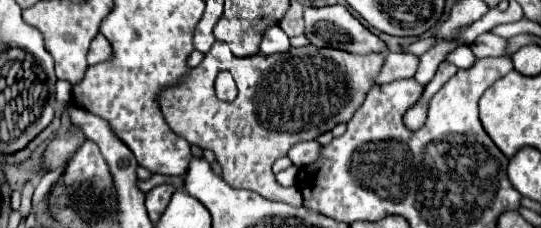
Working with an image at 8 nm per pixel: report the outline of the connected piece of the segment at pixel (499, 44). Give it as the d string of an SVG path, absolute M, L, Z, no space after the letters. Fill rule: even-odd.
M481 34L473 44L471 50L475 56L505 56L507 52L507 38L495 34Z

